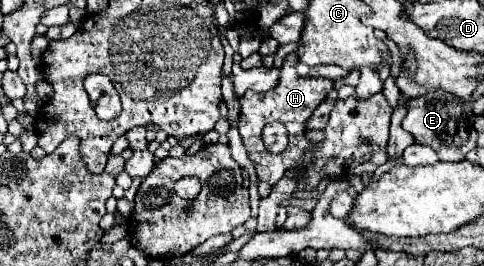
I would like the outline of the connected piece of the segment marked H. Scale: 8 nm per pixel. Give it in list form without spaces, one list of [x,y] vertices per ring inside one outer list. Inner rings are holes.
[[[289,53],[281,65],[281,79],[277,83],[277,87],[273,87],[273,91],[265,91],[265,93],[253,93],[249,91],[247,95],[243,95],[239,99],[241,103],[241,113],[239,113],[239,133],[243,137],[245,149],[251,157],[251,161],[255,163],[257,169],[257,177],[259,181],[267,181],[269,185],[275,185],[285,171],[289,169],[297,169],[301,167],[301,157],[305,151],[313,149],[313,143],[307,141],[303,137],[305,133],[305,121],[311,117],[311,113],[317,109],[317,105],[327,97],[327,93],[333,89],[333,81],[327,77],[299,77],[297,73],[297,55]],[[269,121],[281,121],[287,131],[289,131],[289,145],[281,155],[271,155],[265,145],[263,145],[263,137],[261,131]]]

